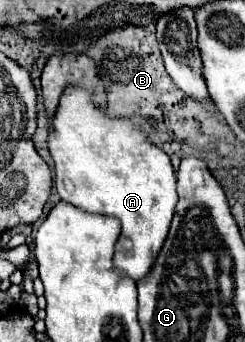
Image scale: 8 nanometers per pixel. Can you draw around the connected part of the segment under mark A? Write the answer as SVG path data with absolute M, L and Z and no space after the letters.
M67 91L67 95L63 95L59 101L59 111L55 111L55 119L51 121L47 145L55 161L55 187L61 201L87 213L101 213L119 219L121 237L115 244L113 267L135 283L145 279L167 239L177 203L175 171L167 153L155 147L137 127L131 127L129 119L111 119L107 113L99 111L95 103L91 103L91 95L87 95L87 91Z

